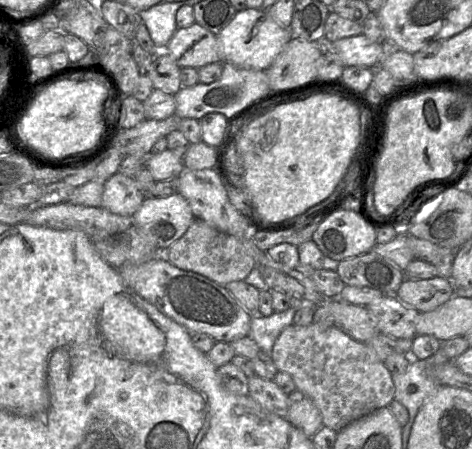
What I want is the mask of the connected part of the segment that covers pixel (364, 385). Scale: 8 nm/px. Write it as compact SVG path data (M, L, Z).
M315 324L286 327L276 339L271 358L278 369L290 374L296 389L312 399L322 414L323 425L339 432L354 421L380 409L388 407L395 396L392 374L375 351L367 343L353 339L340 328L319 328Z

